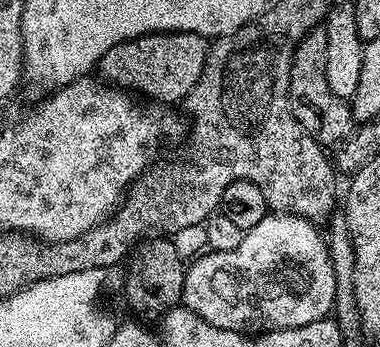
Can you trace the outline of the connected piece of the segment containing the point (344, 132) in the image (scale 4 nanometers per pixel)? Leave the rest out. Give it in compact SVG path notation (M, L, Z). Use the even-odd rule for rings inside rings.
M324 26L311 28L293 55L289 78L289 100L299 125L307 129L307 133L316 143L337 145L350 138L355 127L353 108L346 100L335 97L335 93L331 93L331 84L327 81L327 33Z

